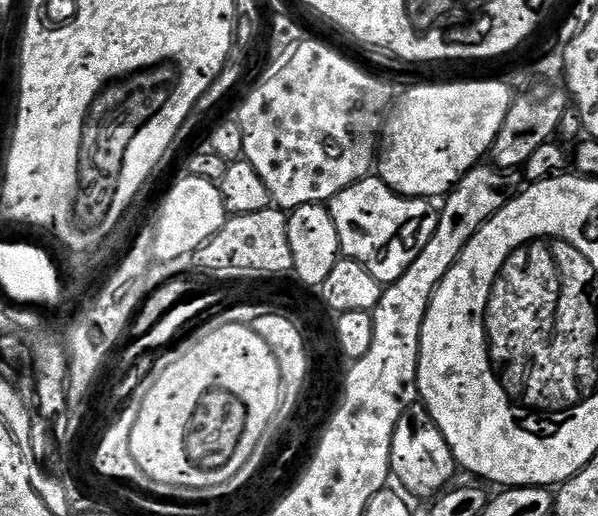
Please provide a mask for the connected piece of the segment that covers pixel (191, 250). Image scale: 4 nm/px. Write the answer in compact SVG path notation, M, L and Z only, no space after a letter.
M185 174L183 178L165 193L160 216L154 220L156 236L153 256L157 260L174 259L183 254L195 256L196 252L210 241L210 237L214 237L218 229L222 229L222 225L230 217L217 184L190 174Z

